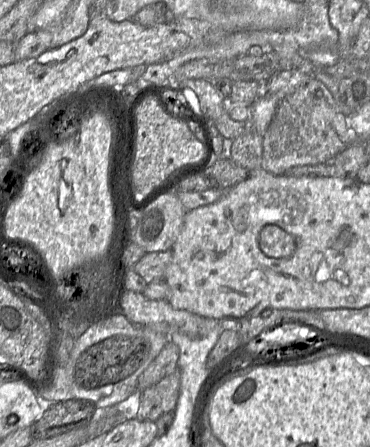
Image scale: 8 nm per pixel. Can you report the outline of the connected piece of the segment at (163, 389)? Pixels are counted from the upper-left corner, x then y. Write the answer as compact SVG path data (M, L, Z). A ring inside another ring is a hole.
M177 369L157 384L140 392L136 419L156 421L161 415L174 412L180 391L180 372Z

